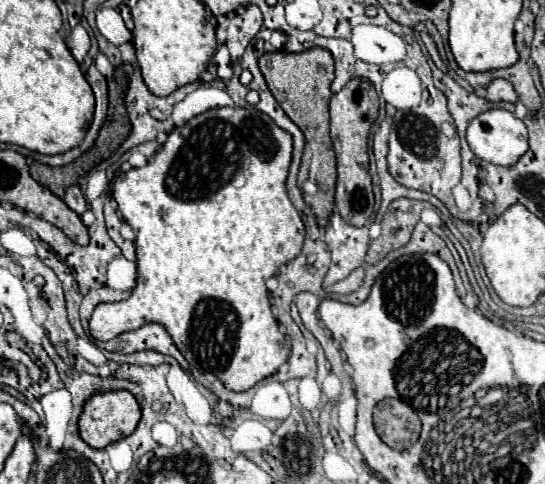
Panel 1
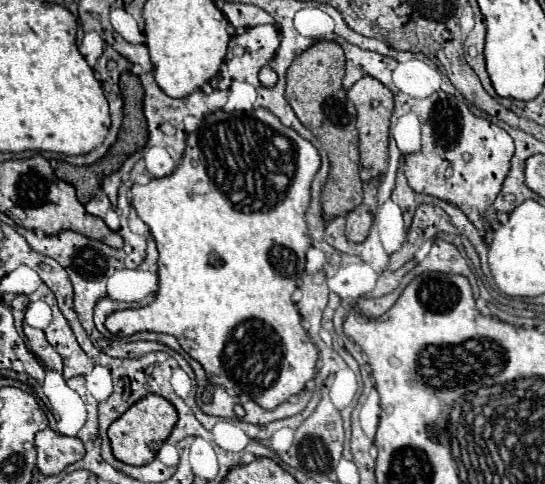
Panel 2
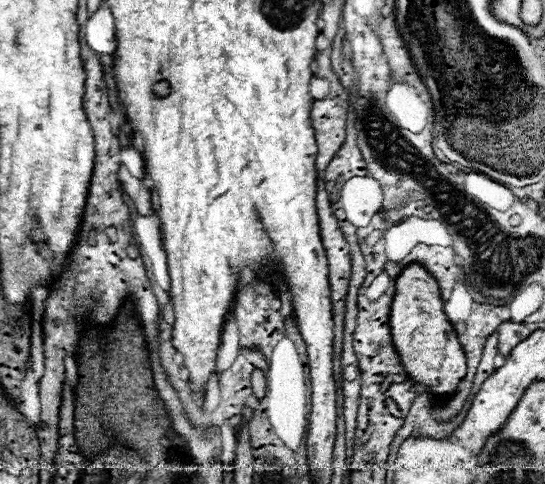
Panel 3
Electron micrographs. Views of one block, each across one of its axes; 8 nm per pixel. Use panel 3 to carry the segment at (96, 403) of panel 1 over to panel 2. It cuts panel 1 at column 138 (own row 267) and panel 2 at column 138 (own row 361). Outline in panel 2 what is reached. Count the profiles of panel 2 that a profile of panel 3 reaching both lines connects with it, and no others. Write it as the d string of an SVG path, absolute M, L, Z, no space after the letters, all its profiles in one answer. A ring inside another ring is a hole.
M158 394L144 396L140 402L130 406L118 420L114 420L108 428L108 438L114 458L132 466L144 466L152 462L160 450L160 444L164 444L176 420L178 420L176 408L168 400L164 400Z

